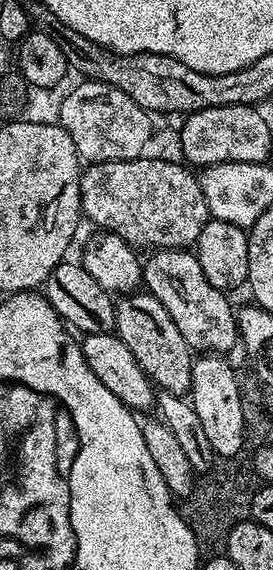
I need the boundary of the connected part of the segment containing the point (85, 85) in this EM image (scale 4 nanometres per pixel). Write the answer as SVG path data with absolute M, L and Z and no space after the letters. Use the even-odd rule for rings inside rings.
M97 79L83 80L64 100L58 123L72 138L82 161L121 162L142 155L153 132L152 115L135 104L125 92Z

